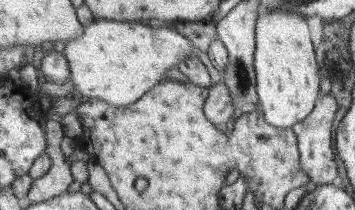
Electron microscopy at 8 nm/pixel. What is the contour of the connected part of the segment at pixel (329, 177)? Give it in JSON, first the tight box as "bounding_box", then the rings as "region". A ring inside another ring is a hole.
{"bounding_box":[293,94,339,185],"region":[[[324,94],[317,102],[314,112],[312,112],[304,121],[300,121],[293,128],[299,138],[299,149],[303,170],[307,171],[311,180],[317,185],[334,184],[334,177],[338,173],[336,161],[334,161],[334,133],[336,132],[336,116],[339,112],[339,103],[334,94]]]}

